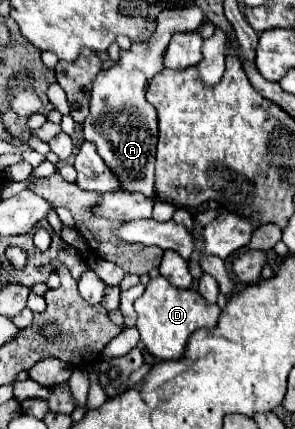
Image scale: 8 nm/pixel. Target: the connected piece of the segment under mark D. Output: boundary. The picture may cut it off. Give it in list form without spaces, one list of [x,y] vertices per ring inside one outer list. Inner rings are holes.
[[[152,278],[144,290],[144,294],[134,302],[138,312],[140,342],[144,348],[156,356],[158,360],[178,360],[184,354],[186,342],[192,332],[198,328],[212,328],[218,322],[218,304],[206,304],[206,300],[196,290],[178,290],[166,278]]]

